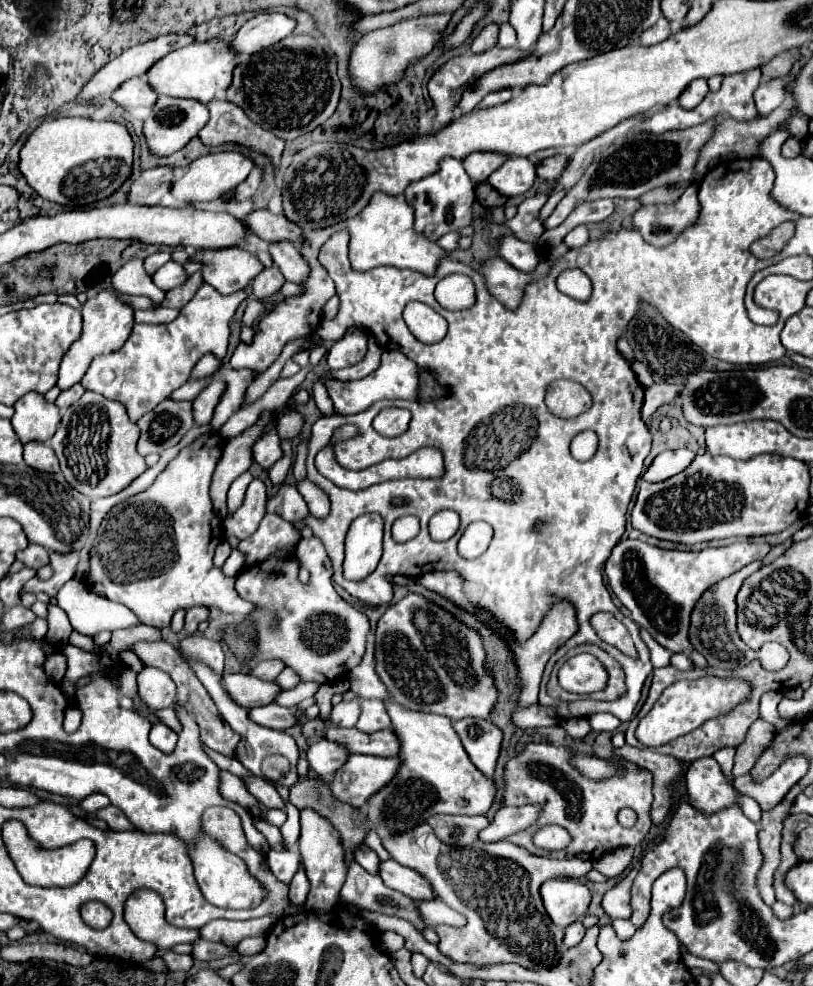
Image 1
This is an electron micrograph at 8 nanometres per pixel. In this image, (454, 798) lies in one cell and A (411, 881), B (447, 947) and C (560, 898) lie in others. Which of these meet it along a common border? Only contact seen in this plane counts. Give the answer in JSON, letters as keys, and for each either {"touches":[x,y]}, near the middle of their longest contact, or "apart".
{"A":"apart","B":{"touches":[403,830]},"C":"apart"}

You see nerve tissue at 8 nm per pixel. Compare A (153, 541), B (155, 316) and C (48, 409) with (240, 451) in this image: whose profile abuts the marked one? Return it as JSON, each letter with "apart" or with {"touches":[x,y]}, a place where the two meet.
{"A":{"touches":[211,483]},"B":"apart","C":"apart"}

